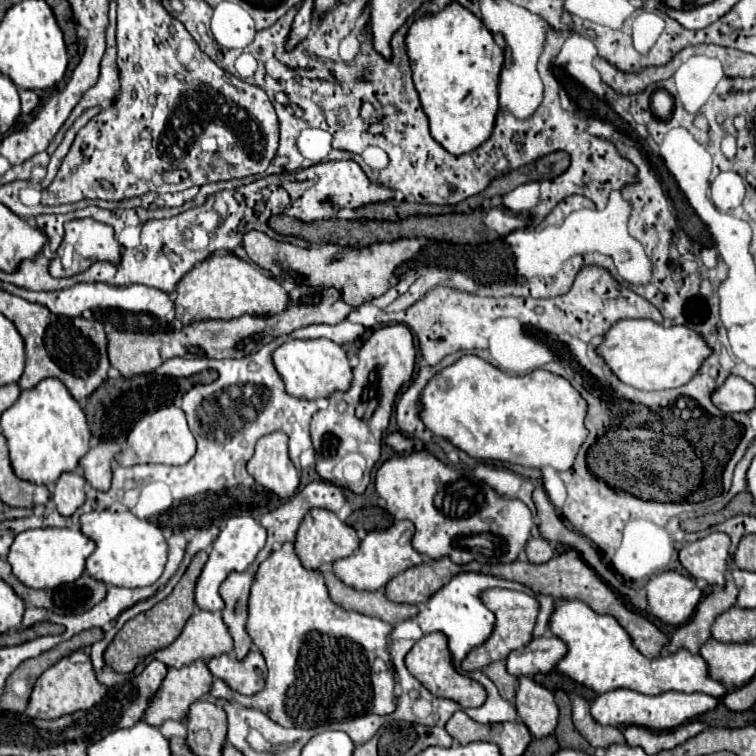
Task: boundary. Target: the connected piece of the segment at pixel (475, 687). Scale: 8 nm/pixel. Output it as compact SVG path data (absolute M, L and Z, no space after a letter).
M429 633L429 635L423 635L415 645L413 649L407 653L405 657L405 665L407 665L407 671L421 683L425 685L435 697L445 697L445 699L451 699L455 703L459 703L461 707L481 707L485 703L485 689L481 687L481 683L465 677L465 675L459 675L453 665L451 665L451 653L449 653L449 647L447 647L447 639L443 633Z

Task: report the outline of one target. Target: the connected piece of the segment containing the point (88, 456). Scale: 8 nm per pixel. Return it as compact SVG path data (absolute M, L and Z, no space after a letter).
M105 441L89 449L81 459L81 469L85 479L99 491L107 491L111 487L111 461L121 451L117 443Z

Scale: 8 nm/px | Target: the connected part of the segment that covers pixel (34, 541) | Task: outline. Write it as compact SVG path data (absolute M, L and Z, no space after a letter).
M33 529L23 531L15 537L7 555L7 563L11 565L13 575L23 585L31 589L53 589L57 585L77 581L85 571L85 559L93 553L93 549L95 543L89 537L85 537L79 529Z

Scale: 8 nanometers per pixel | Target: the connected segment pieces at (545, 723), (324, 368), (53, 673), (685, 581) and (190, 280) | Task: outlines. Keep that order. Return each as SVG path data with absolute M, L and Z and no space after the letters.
M523 675L519 677L515 707L533 737L547 737L555 731L559 709L555 705L553 693L537 685L533 679Z
M293 339L283 343L273 353L273 365L285 383L285 391L293 397L319 399L333 391L347 391L353 379L349 359L341 345L329 339Z
M63 657L61 661L57 661L53 667L49 667L35 683L29 705L25 709L25 713L29 717L39 717L39 719L57 719L81 709L89 709L95 703L99 703L105 697L105 687L95 679L91 661L85 663L73 663L69 657Z
M663 571L653 575L647 585L647 601L651 613L669 625L683 625L693 615L701 601L701 589L697 583L677 571Z
M231 253L203 259L199 265L195 265L195 269L179 279L175 291L175 315L183 325L201 319L235 319L245 313L275 315L287 305L287 293L273 277L267 277L255 269L251 261L243 261Z

